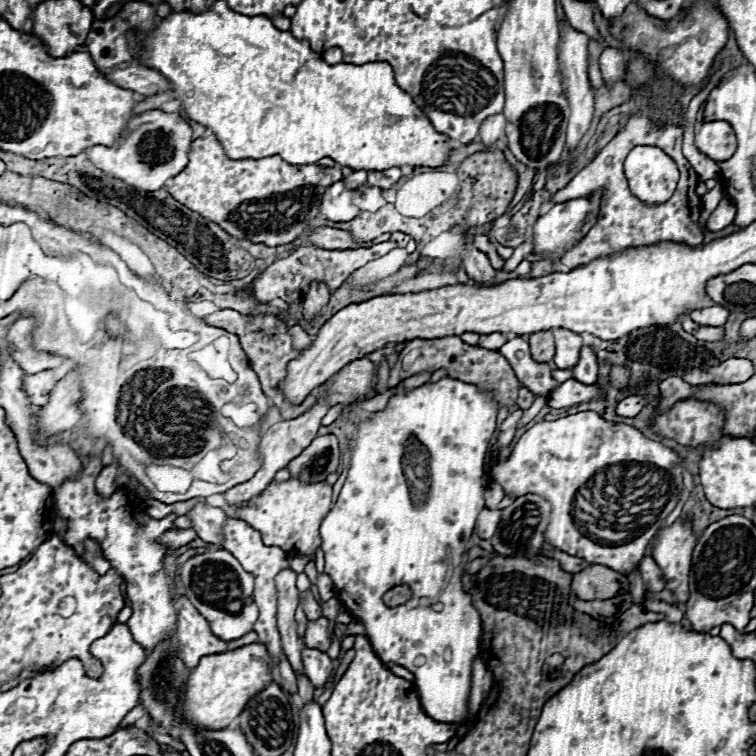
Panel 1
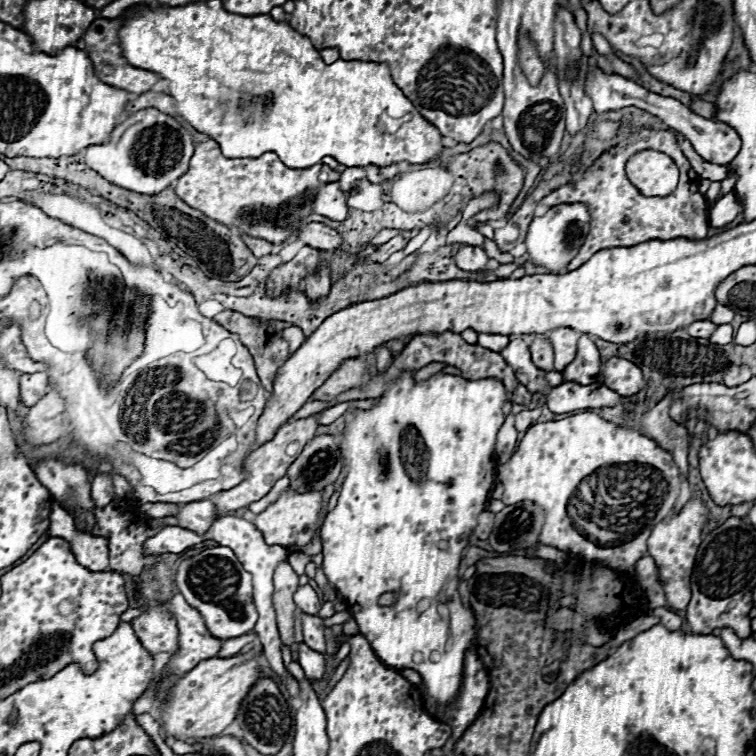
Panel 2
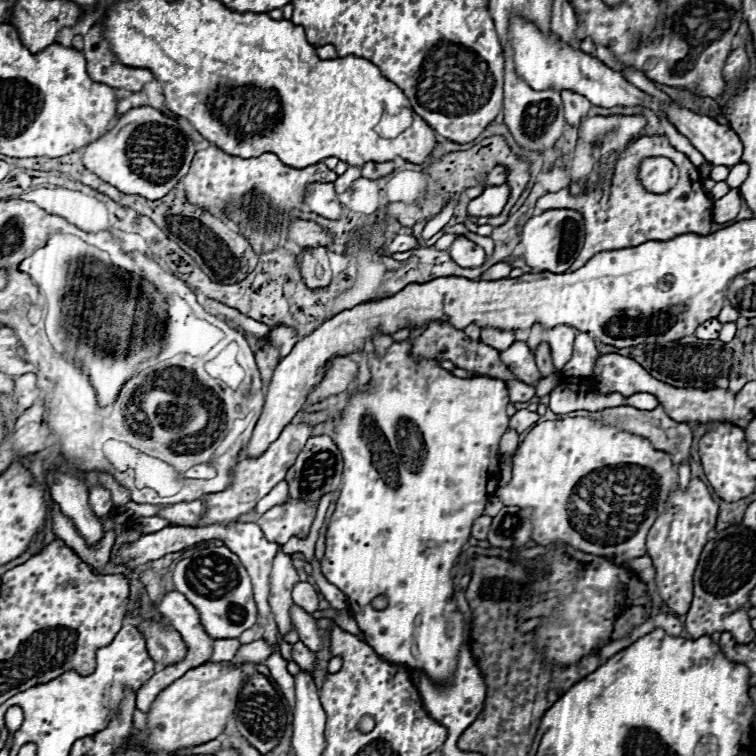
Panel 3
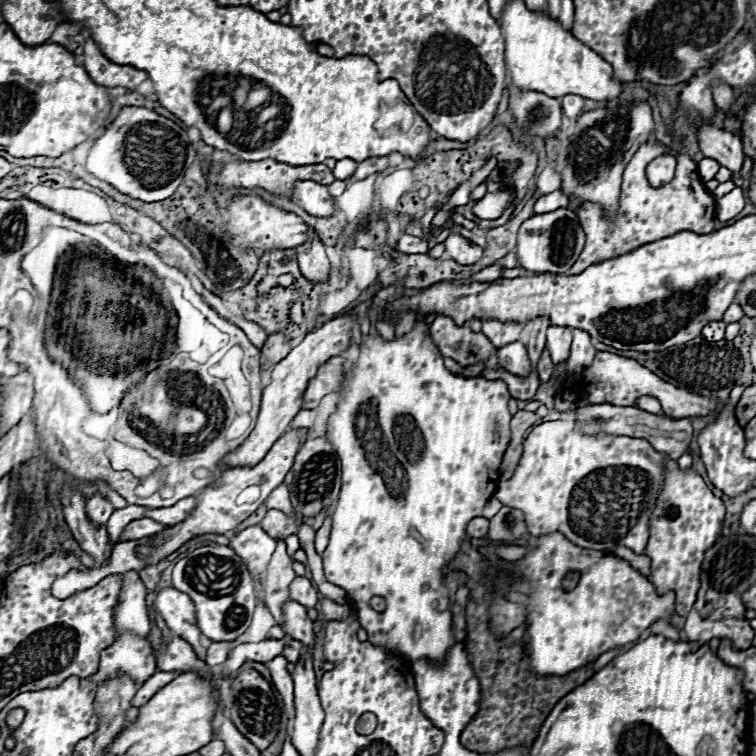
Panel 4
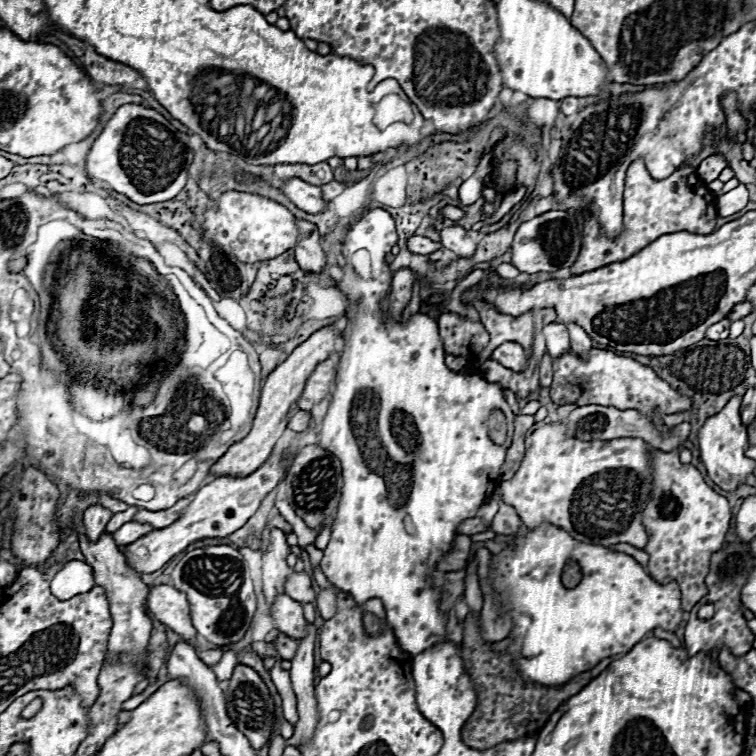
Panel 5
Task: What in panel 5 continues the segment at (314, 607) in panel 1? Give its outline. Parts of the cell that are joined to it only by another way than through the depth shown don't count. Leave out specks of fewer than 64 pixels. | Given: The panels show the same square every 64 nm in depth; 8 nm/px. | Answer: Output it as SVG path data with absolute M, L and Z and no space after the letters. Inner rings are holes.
M292 572L286 580L286 594L298 602L314 602L314 590L312 580L306 572Z

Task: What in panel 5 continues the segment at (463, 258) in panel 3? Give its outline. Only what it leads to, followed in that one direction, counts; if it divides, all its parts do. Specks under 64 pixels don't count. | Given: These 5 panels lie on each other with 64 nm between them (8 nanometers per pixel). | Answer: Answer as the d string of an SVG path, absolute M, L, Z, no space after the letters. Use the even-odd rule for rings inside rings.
M448 226L448 228L440 230L440 238L442 238L444 248L452 250L460 258L468 258L476 250L476 244L470 240L470 236L466 234L466 230L462 226Z

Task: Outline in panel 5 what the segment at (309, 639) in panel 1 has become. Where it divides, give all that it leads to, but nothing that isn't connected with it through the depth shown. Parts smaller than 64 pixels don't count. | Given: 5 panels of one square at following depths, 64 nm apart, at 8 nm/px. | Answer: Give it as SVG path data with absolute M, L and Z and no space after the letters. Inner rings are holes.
M288 594L276 596L270 604L270 616L274 620L274 628L284 632L290 638L304 638L306 636L306 620L302 614L302 604L292 600Z

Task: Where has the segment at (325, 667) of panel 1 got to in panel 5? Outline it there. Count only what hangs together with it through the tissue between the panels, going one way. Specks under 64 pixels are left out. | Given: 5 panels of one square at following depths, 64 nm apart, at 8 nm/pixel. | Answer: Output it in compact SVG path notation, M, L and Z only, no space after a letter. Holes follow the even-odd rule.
M286 634L276 636L272 642L276 644L278 658L282 658L282 660L290 660L290 658L294 656L294 652L296 652L296 646L298 646L298 642L296 642L296 640L292 640L292 638L288 638Z

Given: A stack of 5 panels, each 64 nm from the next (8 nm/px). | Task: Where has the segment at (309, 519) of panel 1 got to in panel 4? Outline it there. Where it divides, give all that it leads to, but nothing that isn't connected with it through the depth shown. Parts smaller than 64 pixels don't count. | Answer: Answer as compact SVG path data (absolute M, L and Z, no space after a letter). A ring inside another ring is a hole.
M268 510L262 520L262 528L272 538L288 538L290 534L298 532L298 522L294 518L288 518L280 510Z

